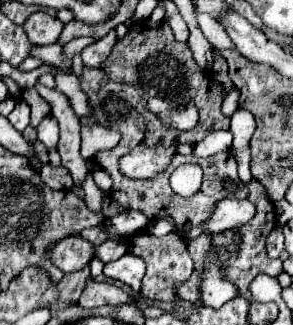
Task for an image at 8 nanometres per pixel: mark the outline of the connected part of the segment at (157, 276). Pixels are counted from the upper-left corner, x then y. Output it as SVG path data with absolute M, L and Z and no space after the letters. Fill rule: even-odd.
M133 233L127 237L127 253L133 253L141 257L147 265L147 273L143 277L141 285L141 295L149 301L165 301L165 303L175 303L181 297L177 295L177 283L185 283L187 277L193 273L193 259L187 251L187 245L183 239L175 237L175 233L169 233L165 237L153 237L149 233Z

